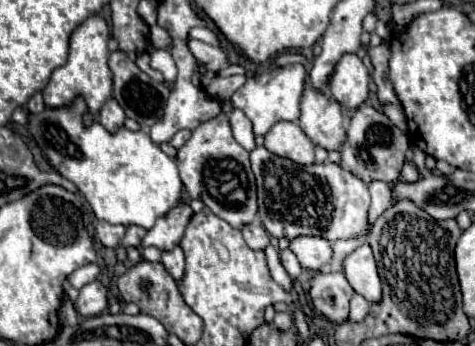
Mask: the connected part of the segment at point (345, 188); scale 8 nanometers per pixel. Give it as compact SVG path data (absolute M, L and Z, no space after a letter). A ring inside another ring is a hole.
M256 147L250 153L250 161L252 161L252 171L256 175L256 187L258 187L258 215L262 219L262 225L272 237L276 239L286 237L288 241L292 241L294 237L302 237L302 235L316 235L328 241L338 241L338 239L360 237L370 229L368 185L360 181L356 175L352 175L350 171L342 169L340 165L334 163L298 165L290 159L272 155L266 147Z

